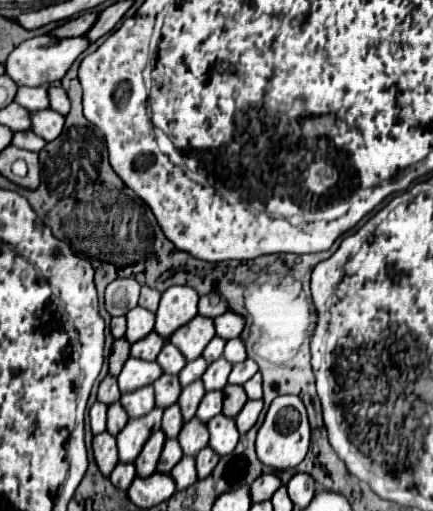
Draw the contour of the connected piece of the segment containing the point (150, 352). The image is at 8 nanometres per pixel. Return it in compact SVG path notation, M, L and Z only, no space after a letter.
M151 332L149 336L141 338L139 342L135 342L131 346L131 356L141 358L141 360L155 360L165 344L167 344L167 340L161 340L161 336L157 336L157 332Z

